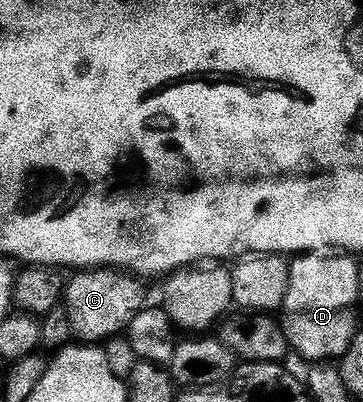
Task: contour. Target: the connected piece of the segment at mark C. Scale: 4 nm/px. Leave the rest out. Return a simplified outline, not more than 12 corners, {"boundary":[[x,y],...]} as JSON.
{"boundary":[[77,272],[63,305],[73,338],[104,344],[146,309],[128,272]]}

